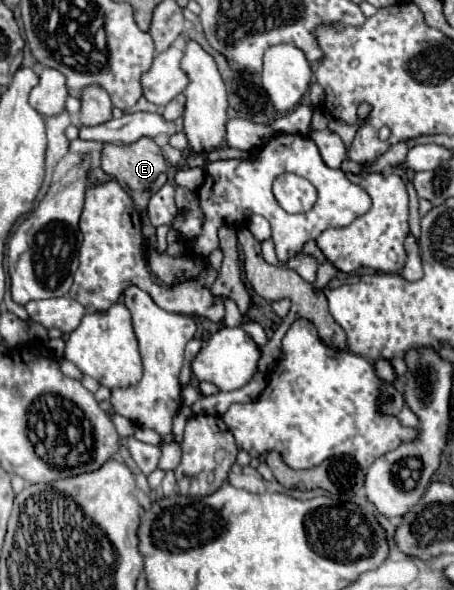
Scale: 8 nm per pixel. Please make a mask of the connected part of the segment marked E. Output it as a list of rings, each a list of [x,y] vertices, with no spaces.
[[[143,137],[143,139],[139,139],[131,145],[105,145],[103,155],[101,155],[101,167],[103,167],[105,173],[113,175],[119,183],[121,183],[121,177],[123,177],[123,189],[135,201],[135,209],[139,213],[147,209],[149,197],[167,181],[165,157],[159,149],[159,145],[149,137]]]

